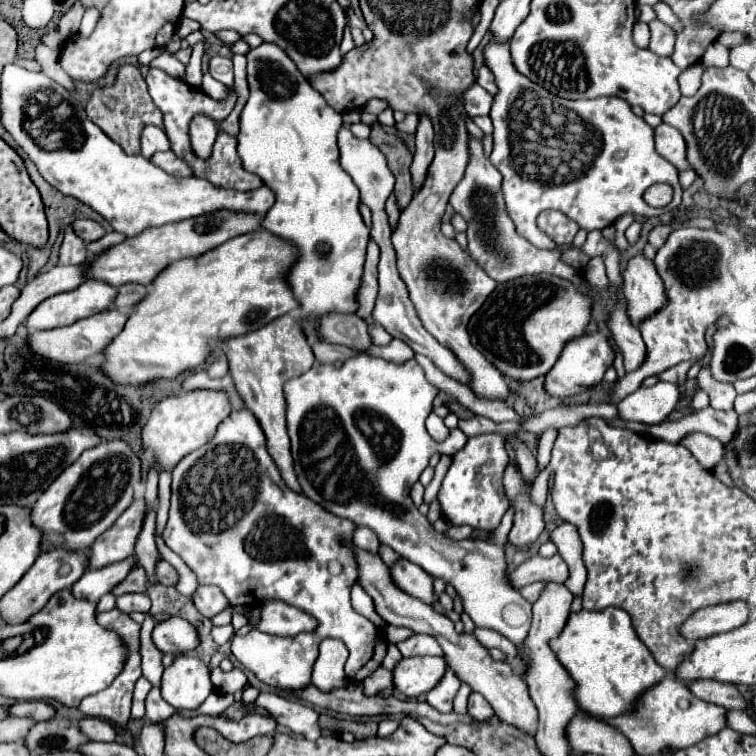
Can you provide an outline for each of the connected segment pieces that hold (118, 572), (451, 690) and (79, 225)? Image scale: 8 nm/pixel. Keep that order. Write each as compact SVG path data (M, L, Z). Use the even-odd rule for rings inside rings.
M129 556L121 562L115 562L111 566L99 568L99 570L89 570L85 572L71 588L73 596L77 598L87 598L91 602L97 602L101 596L109 594L121 580L125 580L125 576L137 566L137 558Z
M447 670L445 676L441 678L441 682L427 694L427 702L441 714L449 714L453 710L453 698L459 690L461 682L457 680L457 676Z
M75 220L73 228L75 228L77 236L81 236L87 244L105 236L103 226L99 222L95 222L95 220Z

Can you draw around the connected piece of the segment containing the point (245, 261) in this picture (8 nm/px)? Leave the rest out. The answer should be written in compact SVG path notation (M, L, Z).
M255 230L235 236L197 258L185 258L169 264L149 286L147 296L135 304L123 332L103 350L105 362L97 370L103 376L113 378L115 384L129 386L151 384L153 380L171 380L187 370L201 368L207 362L215 342L255 332L257 328L263 328L275 318L297 308L293 292L285 284L285 274L295 256L297 252L285 240L269 234L267 230Z

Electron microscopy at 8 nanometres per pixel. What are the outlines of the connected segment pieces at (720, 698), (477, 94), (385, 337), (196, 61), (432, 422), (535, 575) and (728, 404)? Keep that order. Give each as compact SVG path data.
M697 680L687 686L697 698L719 704L727 710L747 710L749 708L745 698L733 684L723 684L723 682L715 682L715 680Z
M473 84L465 92L465 110L471 118L475 116L489 116L489 108L493 106L493 96L481 88L479 84Z
M375 324L371 330L371 336L373 336L373 344L381 344L381 346L385 346L385 344L389 344L393 338L389 336L389 332L385 332L385 328L381 328L379 324Z
M199 42L192 47L192 54L189 64L186 66L186 82L193 86L199 87L202 82L202 55L204 53L204 42Z
M429 414L429 418L427 418L427 422L425 422L425 426L427 426L427 432L437 440L437 442L443 442L445 438L447 438L447 434L449 434L449 428L443 424L443 420L437 416L437 414Z
M555 554L551 558L533 556L533 558L525 560L521 566L517 566L515 572L509 574L509 580L519 590L521 586L537 582L537 580L541 580L541 582L547 582L547 580L565 582L567 576L569 576L569 570L567 570L565 560L559 554Z
M701 364L697 382L699 382L699 388L709 394L709 400L711 400L711 406L713 406L713 408L719 408L719 410L731 410L731 408L733 408L733 400L735 400L735 396L737 396L735 388L733 388L731 384L713 380L713 376L711 376L711 372L707 370L705 364Z

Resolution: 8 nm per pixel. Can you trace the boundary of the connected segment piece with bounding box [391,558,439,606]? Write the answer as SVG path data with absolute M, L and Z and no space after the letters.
M403 558L391 568L391 576L393 576L393 582L403 592L417 596L425 604L433 606L439 600L439 596L433 590L433 578L423 568L417 568L417 564Z

